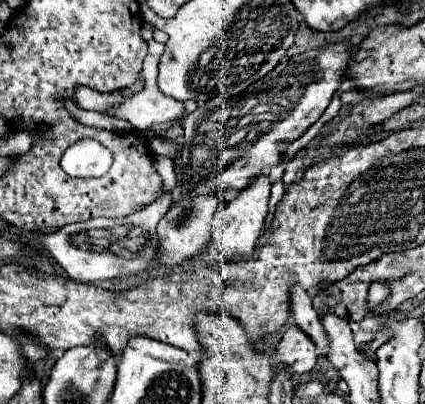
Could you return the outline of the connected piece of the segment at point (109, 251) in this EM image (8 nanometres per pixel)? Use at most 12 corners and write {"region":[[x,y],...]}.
{"region":[[153,155],[163,193],[127,217],[37,233],[71,279],[141,275],[177,185]]}

